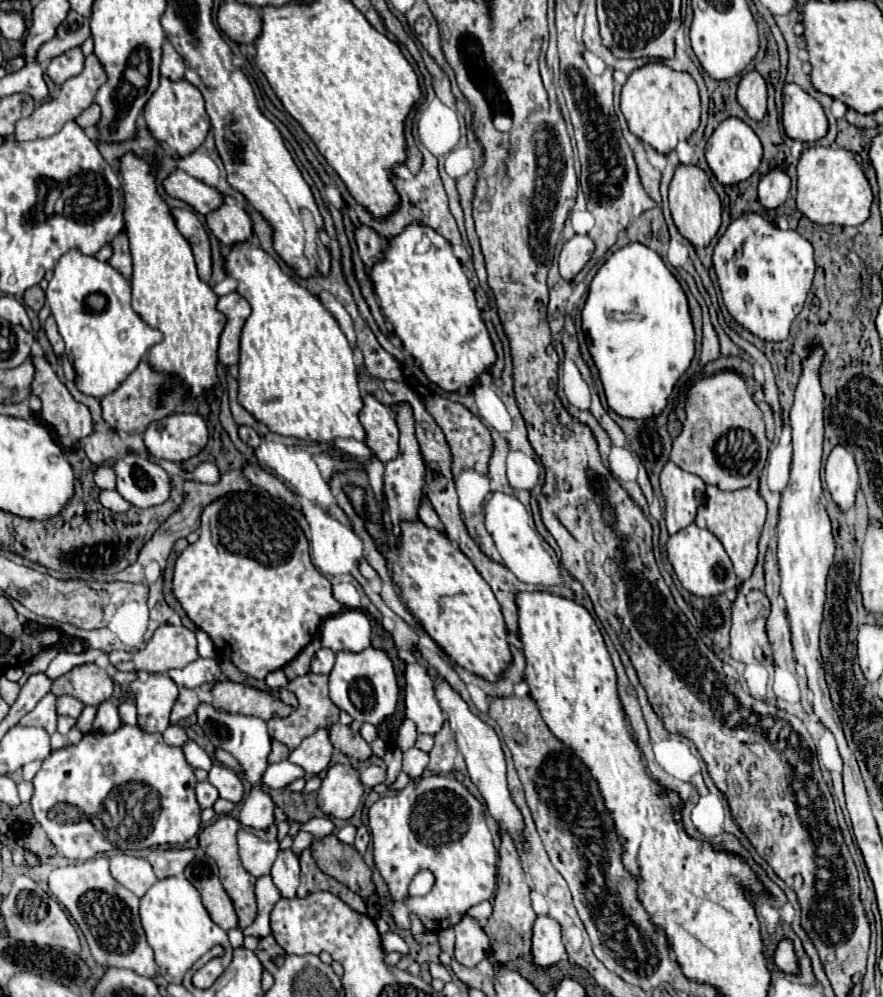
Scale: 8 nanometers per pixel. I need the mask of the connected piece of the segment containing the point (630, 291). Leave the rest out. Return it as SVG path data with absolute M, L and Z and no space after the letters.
M627 243L611 253L589 285L589 297L581 311L581 327L589 337L589 353L599 369L609 407L629 419L659 415L667 405L673 385L687 371L695 355L695 333L687 297L661 257L641 243Z

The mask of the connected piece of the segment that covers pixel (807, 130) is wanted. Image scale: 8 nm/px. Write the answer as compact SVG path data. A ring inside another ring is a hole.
M785 83L783 87L783 127L785 135L805 143L813 143L827 135L823 107L795 83Z

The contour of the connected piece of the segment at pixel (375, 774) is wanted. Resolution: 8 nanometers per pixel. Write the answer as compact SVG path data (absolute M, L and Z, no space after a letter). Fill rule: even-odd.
M371 765L371 767L367 767L367 769L363 769L363 771L359 773L359 781L361 781L365 787L373 789L375 785L385 783L385 769L383 769L383 767L377 767L377 765Z

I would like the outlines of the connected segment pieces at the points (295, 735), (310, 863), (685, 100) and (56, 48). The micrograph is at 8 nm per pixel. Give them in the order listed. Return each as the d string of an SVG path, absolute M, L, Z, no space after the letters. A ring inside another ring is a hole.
M307 673L303 677L297 677L289 683L289 689L297 695L299 699L299 709L297 713L291 713L287 719L273 719L269 721L269 735L277 741L281 741L283 745L287 745L291 751L295 747L299 747L299 743L313 735L319 729L325 729L333 723L339 721L339 707L329 699L329 691L327 691L327 675L315 675L315 673Z
M307 849L301 853L299 863L301 863L301 885L297 889L297 897L309 897L311 893L317 893L317 891L329 891L329 893L337 895L343 903L347 903L353 911L367 913L367 907L361 901L361 897L357 893L353 893L347 885L335 881L333 877L325 875L321 869L317 869L317 865Z
M653 61L629 75L629 79L621 91L621 113L627 119L629 131L635 137L639 137L645 145L653 147L657 153L667 155L677 147L679 141L685 141L699 127L699 113L701 113L699 91L697 91L697 85L689 73L679 73L659 61Z
M69 11L65 21L57 27L55 37L39 49L37 59L41 63L47 63L49 59L63 55L65 51L69 51L73 47L79 47L87 37L89 37L89 19L79 15L79 13Z

